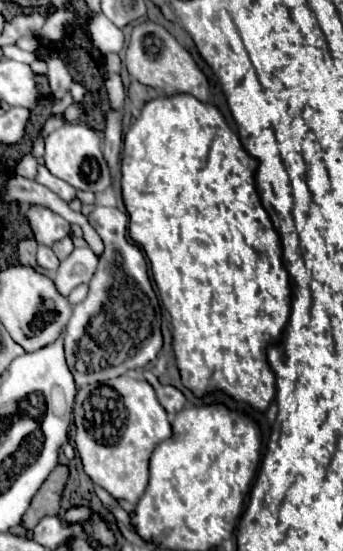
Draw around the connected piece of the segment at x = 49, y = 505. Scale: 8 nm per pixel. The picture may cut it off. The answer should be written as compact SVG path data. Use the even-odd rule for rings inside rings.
M56 465L56 469L48 475L44 485L34 495L26 515L22 519L22 525L26 529L34 529L34 525L46 515L58 515L66 481L68 481L68 467L66 465Z

